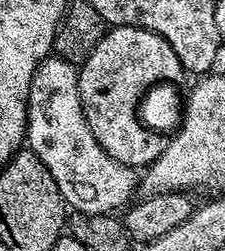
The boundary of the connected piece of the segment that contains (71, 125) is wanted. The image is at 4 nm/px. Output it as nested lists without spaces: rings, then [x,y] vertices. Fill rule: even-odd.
[[[49,57],[34,73],[28,94],[27,146],[46,165],[58,185],[65,204],[73,212],[106,215],[119,212],[133,202],[138,191],[138,175],[119,163],[94,137],[80,100],[77,68],[59,57]]]

